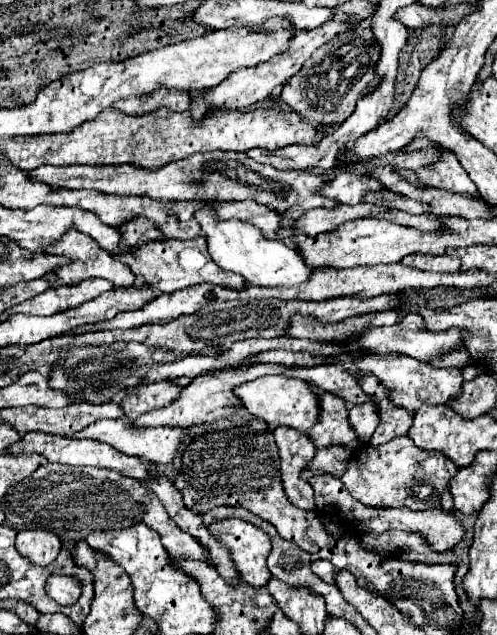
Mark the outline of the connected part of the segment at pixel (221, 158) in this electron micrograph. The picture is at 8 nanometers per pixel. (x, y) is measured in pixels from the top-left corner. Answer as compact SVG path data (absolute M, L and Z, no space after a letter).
M216 151L216 153L196 153L192 157L168 163L160 169L144 169L134 165L108 165L108 167L90 167L90 165L70 165L54 167L42 165L32 171L32 177L40 177L52 187L66 189L100 189L102 193L124 193L124 195L146 195L152 199L218 199L218 201L242 201L254 199L256 203L268 205L278 213L288 213L288 217L298 217L300 211L312 207L332 207L336 201L328 201L316 193L316 185L324 185L328 177L312 175L306 171L278 171L272 165L260 165L246 157L246 153L236 151Z

